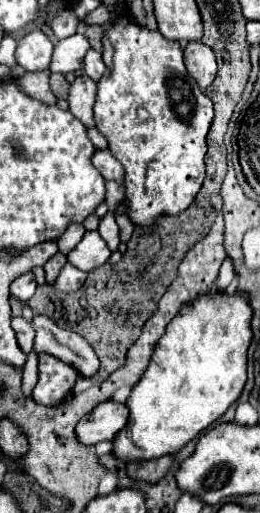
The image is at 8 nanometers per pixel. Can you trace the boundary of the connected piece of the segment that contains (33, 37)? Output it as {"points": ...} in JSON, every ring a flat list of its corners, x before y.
{"points":[[33,30,25,34,17,44,17,64,21,64,27,72,47,70,51,62,51,40,41,30]]}

